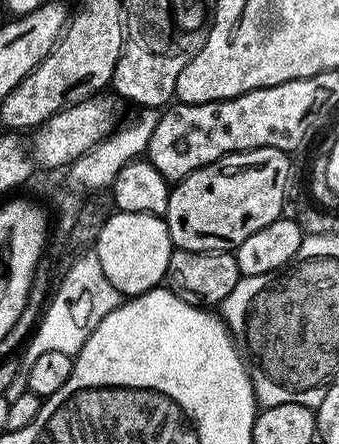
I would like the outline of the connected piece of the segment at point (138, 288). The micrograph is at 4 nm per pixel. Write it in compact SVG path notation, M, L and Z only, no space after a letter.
M114 211L106 218L95 243L99 266L103 266L107 282L111 282L113 289L125 298L142 296L158 287L164 281L167 262L171 262L174 250L164 219L146 212Z

